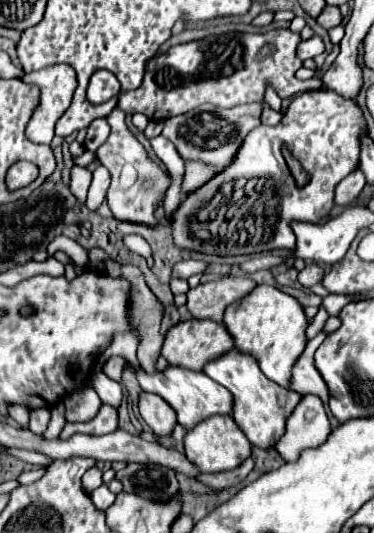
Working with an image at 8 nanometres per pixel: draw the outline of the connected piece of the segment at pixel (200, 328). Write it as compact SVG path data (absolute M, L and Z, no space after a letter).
M190 319L190 321L184 321L184 323L174 325L166 333L164 347L162 347L162 357L166 357L170 365L192 369L192 371L202 371L202 367L208 361L218 359L224 353L228 353L234 347L232 341L234 339L230 337L230 333L226 331L224 325L220 325L216 321L206 321L206 319Z

